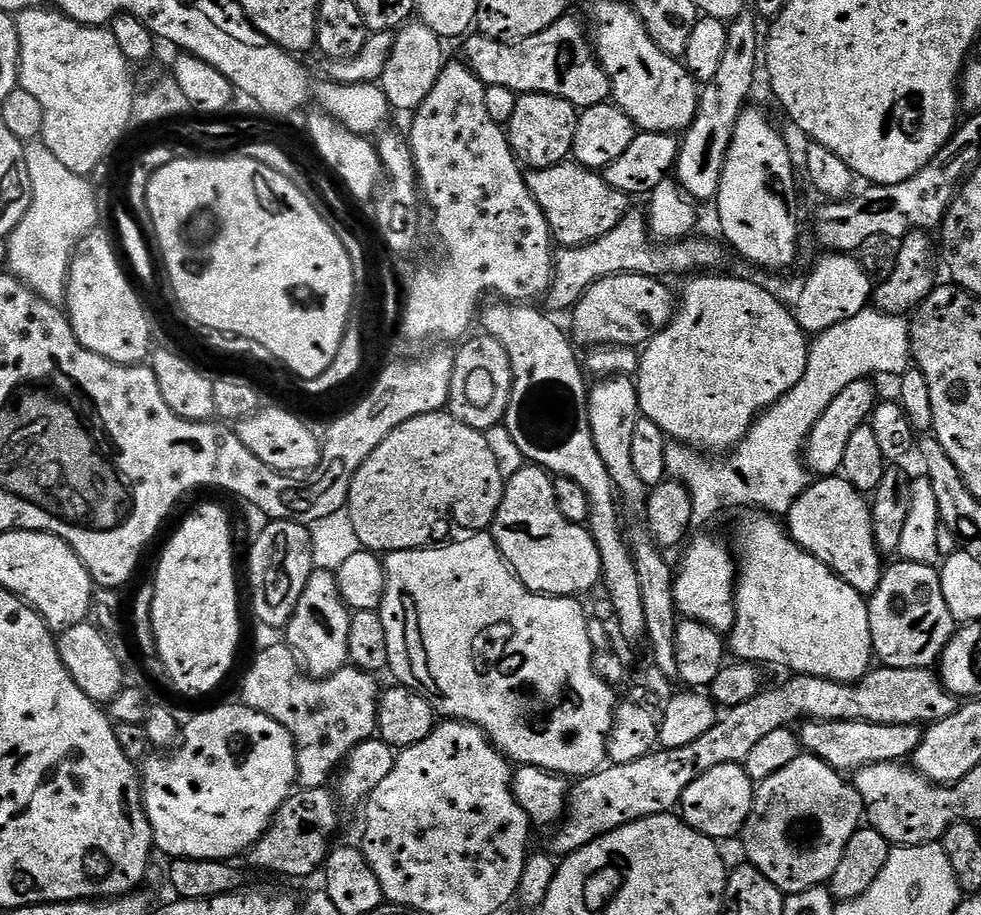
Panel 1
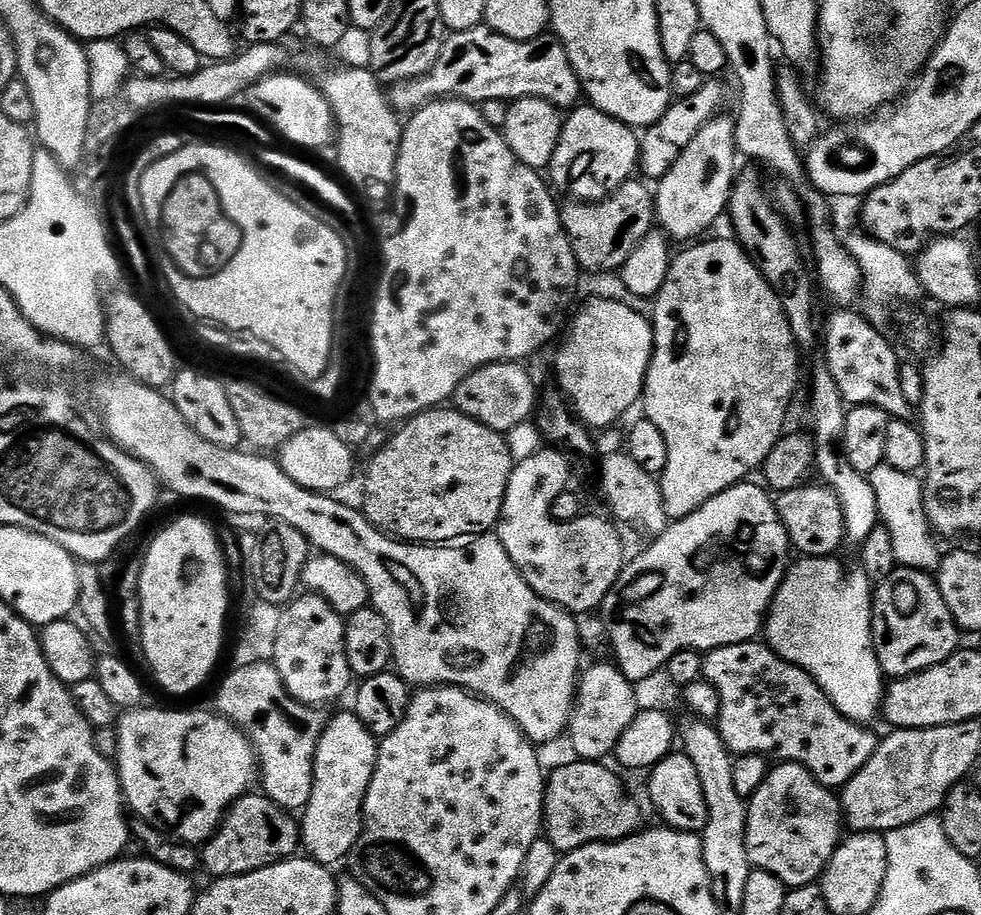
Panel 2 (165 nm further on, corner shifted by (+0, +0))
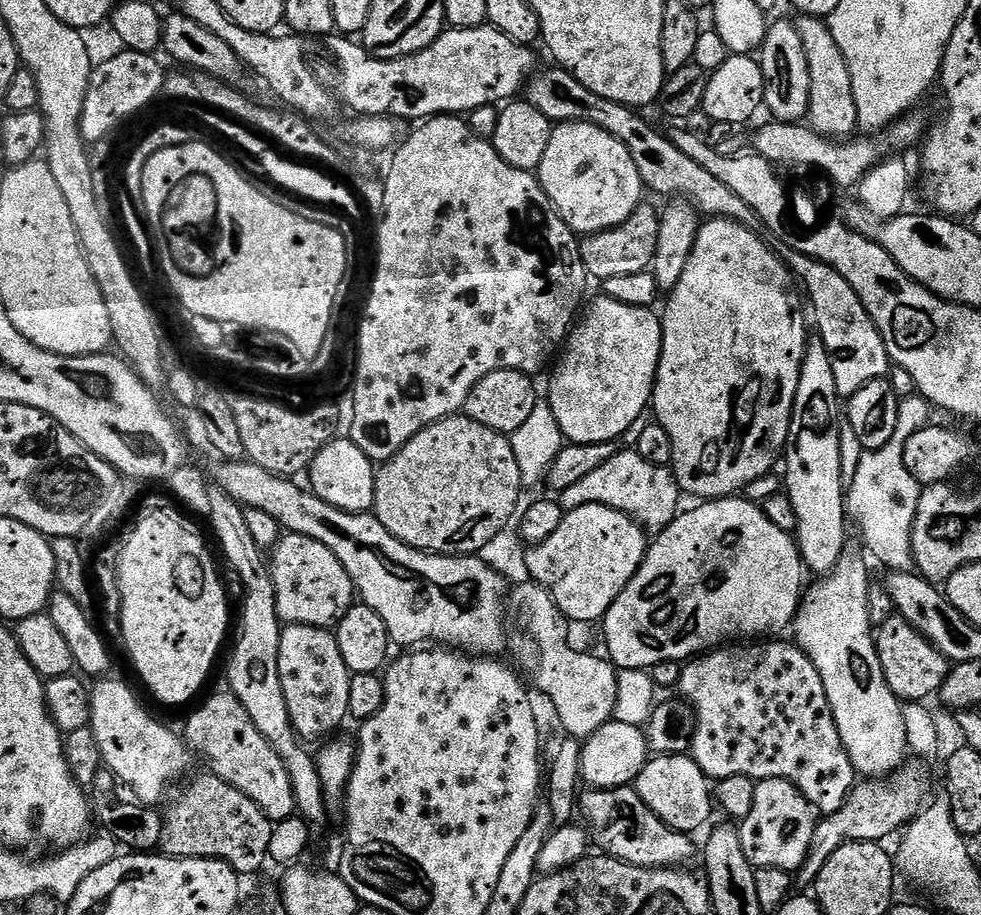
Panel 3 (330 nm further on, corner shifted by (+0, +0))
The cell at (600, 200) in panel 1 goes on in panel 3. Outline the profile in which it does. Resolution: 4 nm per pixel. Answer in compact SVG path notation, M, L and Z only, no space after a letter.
M644 202L634 210L634 214L630 214L626 222L605 232L595 232L593 236L583 237L580 240L580 253L589 277L593 281L603 282L610 278L626 278L626 274L649 271L658 250L659 229L660 212Z

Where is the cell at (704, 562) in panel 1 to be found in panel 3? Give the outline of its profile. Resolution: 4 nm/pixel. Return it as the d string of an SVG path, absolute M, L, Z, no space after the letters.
M721 498L707 502L697 503L697 508L689 512L681 511L668 528L665 528L649 543L648 553L639 570L630 578L626 590L618 594L618 598L604 615L604 640L608 643L607 659L616 665L617 669L642 668L651 670L655 664L670 664L673 662L687 662L701 654L707 654L729 642L752 642L757 638L776 638L779 632L784 632L793 627L796 614L800 610L802 593L805 591L804 576L806 569L800 558L800 550L795 539L789 533L778 530L770 518L766 518L763 507L759 503L752 503L743 498Z

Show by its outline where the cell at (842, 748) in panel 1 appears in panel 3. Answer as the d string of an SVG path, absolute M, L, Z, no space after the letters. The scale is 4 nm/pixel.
M752 642L747 646L721 646L699 658L693 658L683 665L678 692L688 699L687 703L696 711L696 733L690 745L690 755L698 762L700 769L708 775L709 781L712 782L719 782L735 776L748 776L757 782L770 778L789 780L811 802L813 809L821 817L826 817L842 810L844 800L858 783L858 773L850 762L850 754L846 754L846 746L842 746L842 738L838 734L838 726L832 717L832 711L822 686L822 678L814 666L814 662L795 643L776 643L780 642Z

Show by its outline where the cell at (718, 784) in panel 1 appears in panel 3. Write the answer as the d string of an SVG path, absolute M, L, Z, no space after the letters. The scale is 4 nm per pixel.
M653 755L638 774L636 793L676 832L696 834L714 812L714 788L691 755Z

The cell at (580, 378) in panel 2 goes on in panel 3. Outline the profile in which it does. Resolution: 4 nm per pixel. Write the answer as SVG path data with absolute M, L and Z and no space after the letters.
M601 295L599 299L587 305L588 313L586 308L563 345L560 365L558 360L555 365L556 377L546 396L546 402L554 410L554 418L558 418L565 441L574 444L619 441L619 436L643 414L644 408L646 412L649 407L660 365L664 337L661 317L657 313L655 316L652 308L626 306L626 302L618 302L606 295Z

